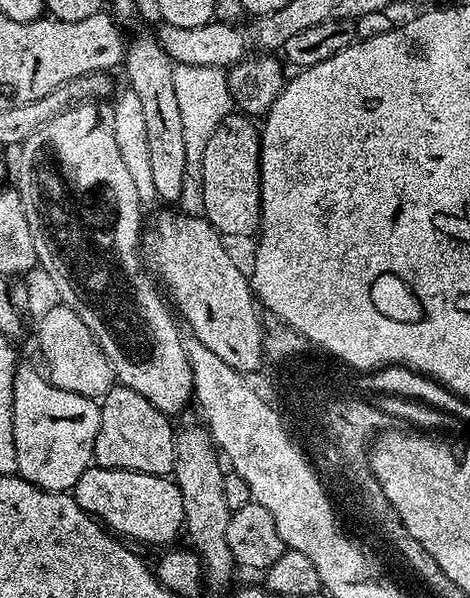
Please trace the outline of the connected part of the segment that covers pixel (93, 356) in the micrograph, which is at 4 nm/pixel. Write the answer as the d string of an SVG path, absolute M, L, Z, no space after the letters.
M56 302L40 320L36 328L36 340L40 343L40 356L48 367L46 377L58 390L66 390L93 398L102 398L114 386L112 367L106 354L98 346L94 334L65 304Z

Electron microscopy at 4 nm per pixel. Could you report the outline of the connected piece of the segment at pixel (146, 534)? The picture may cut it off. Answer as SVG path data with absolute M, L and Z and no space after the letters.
M92 464L80 476L72 489L72 495L84 512L120 536L124 534L164 548L173 545L178 534L181 535L183 531L185 511L182 494L176 482L168 476L103 468Z

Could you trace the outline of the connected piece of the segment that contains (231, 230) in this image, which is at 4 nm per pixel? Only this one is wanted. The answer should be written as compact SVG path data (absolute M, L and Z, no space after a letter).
M243 114L222 118L206 144L198 167L198 185L205 200L204 216L224 238L232 235L251 237L260 227L260 128L252 124L255 123Z

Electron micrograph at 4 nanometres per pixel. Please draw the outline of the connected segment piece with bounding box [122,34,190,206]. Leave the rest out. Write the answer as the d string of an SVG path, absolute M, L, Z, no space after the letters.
M155 35L136 36L127 41L122 72L128 75L127 87L138 94L146 121L148 156L151 175L159 199L168 206L180 199L190 169L186 160L185 137L182 135L181 109L174 94L174 62L166 54Z

